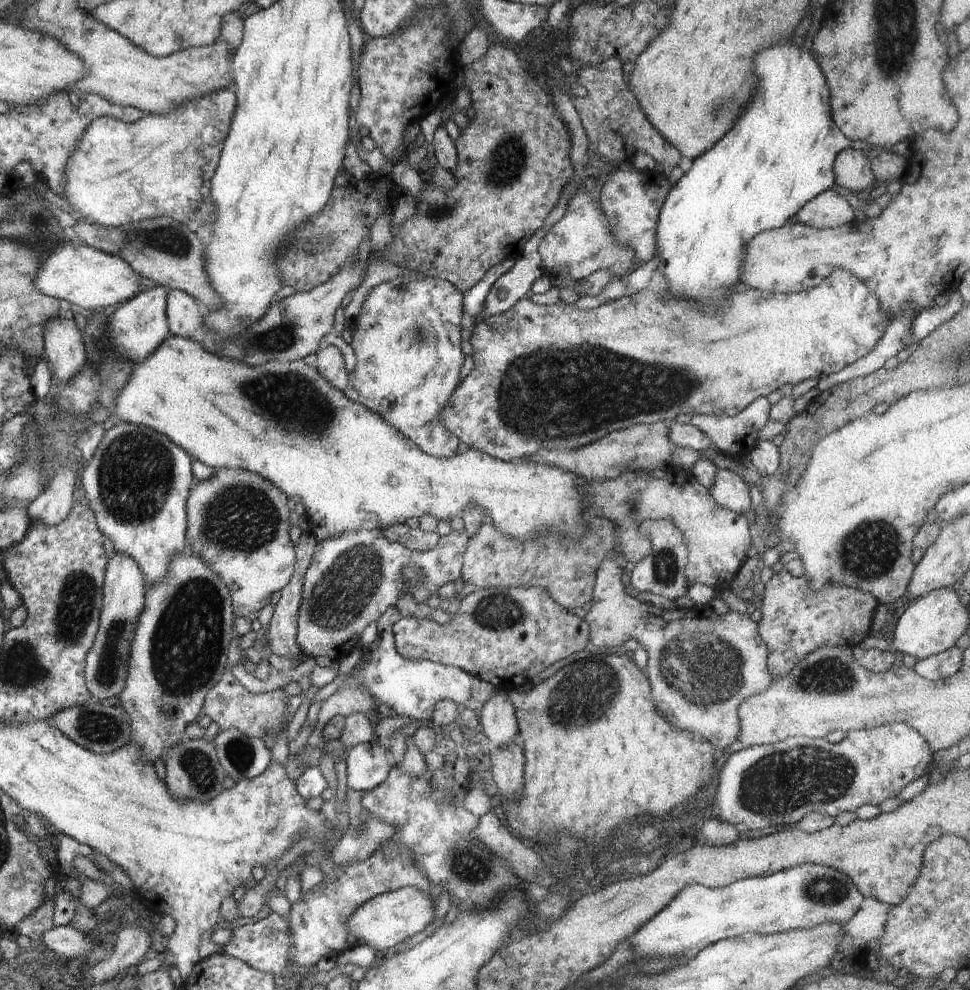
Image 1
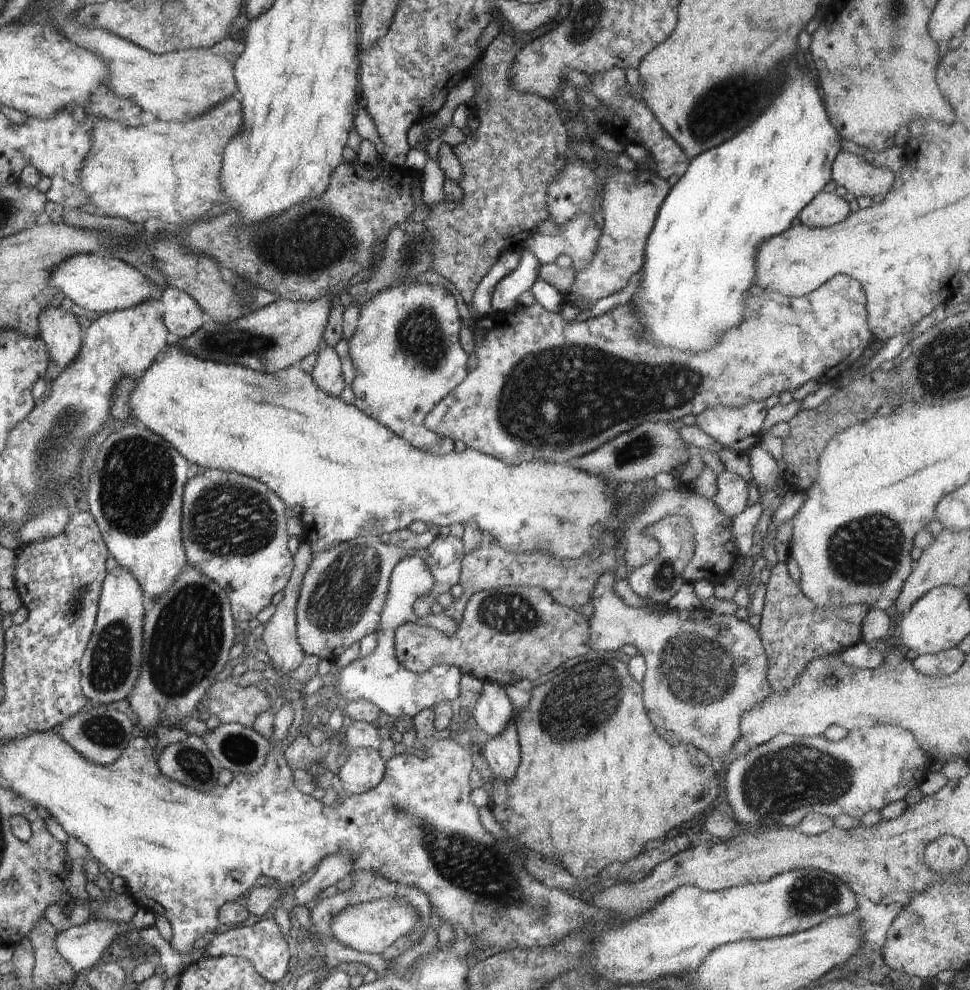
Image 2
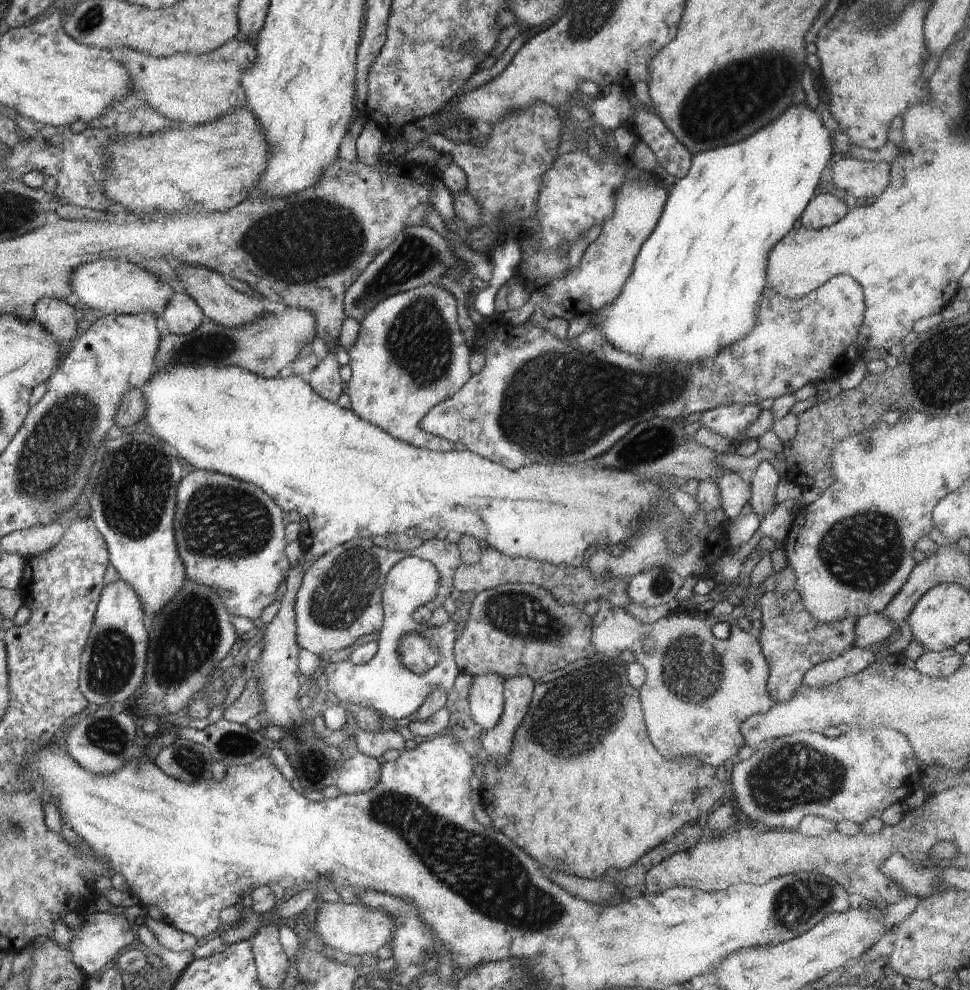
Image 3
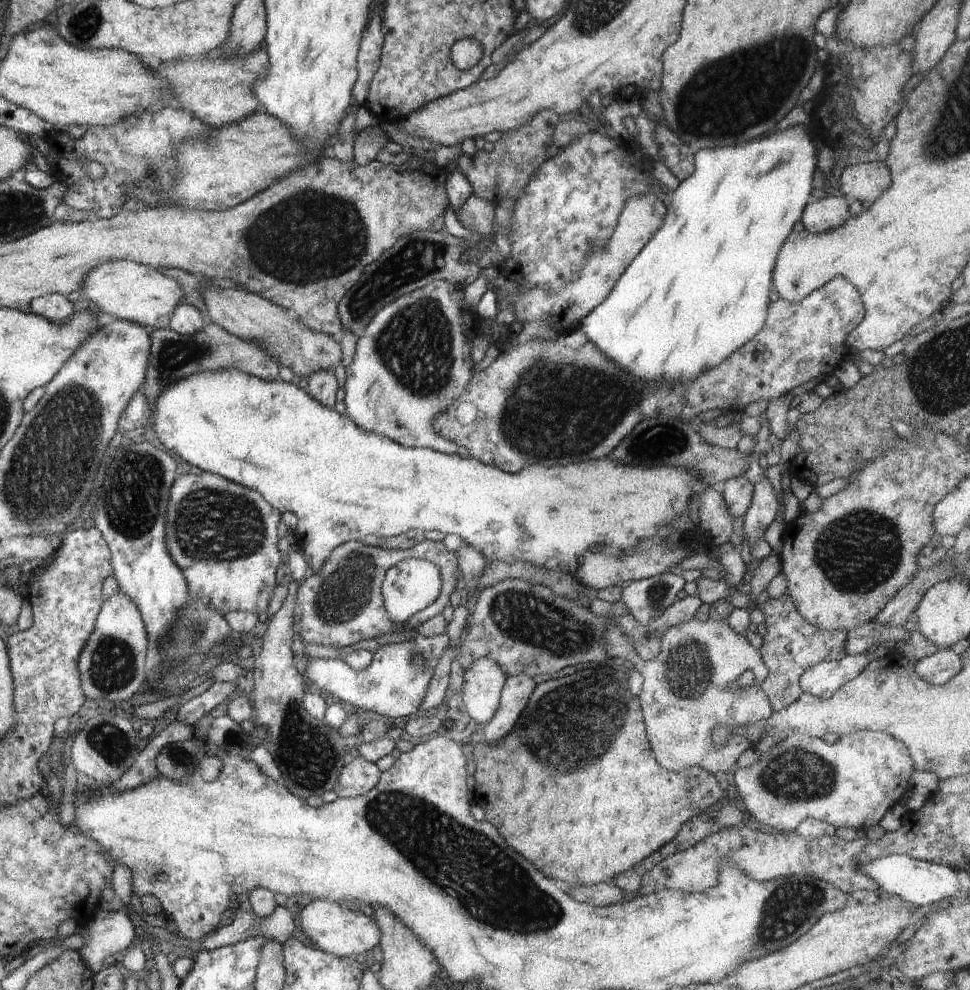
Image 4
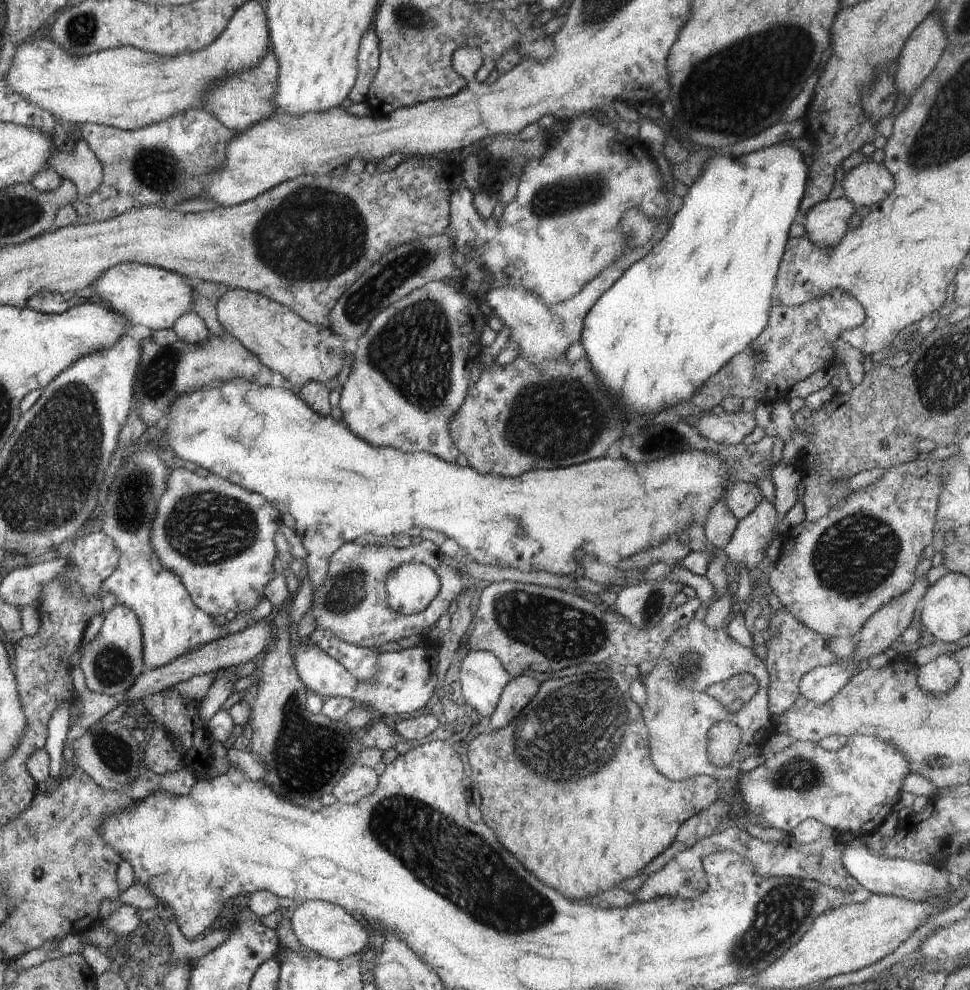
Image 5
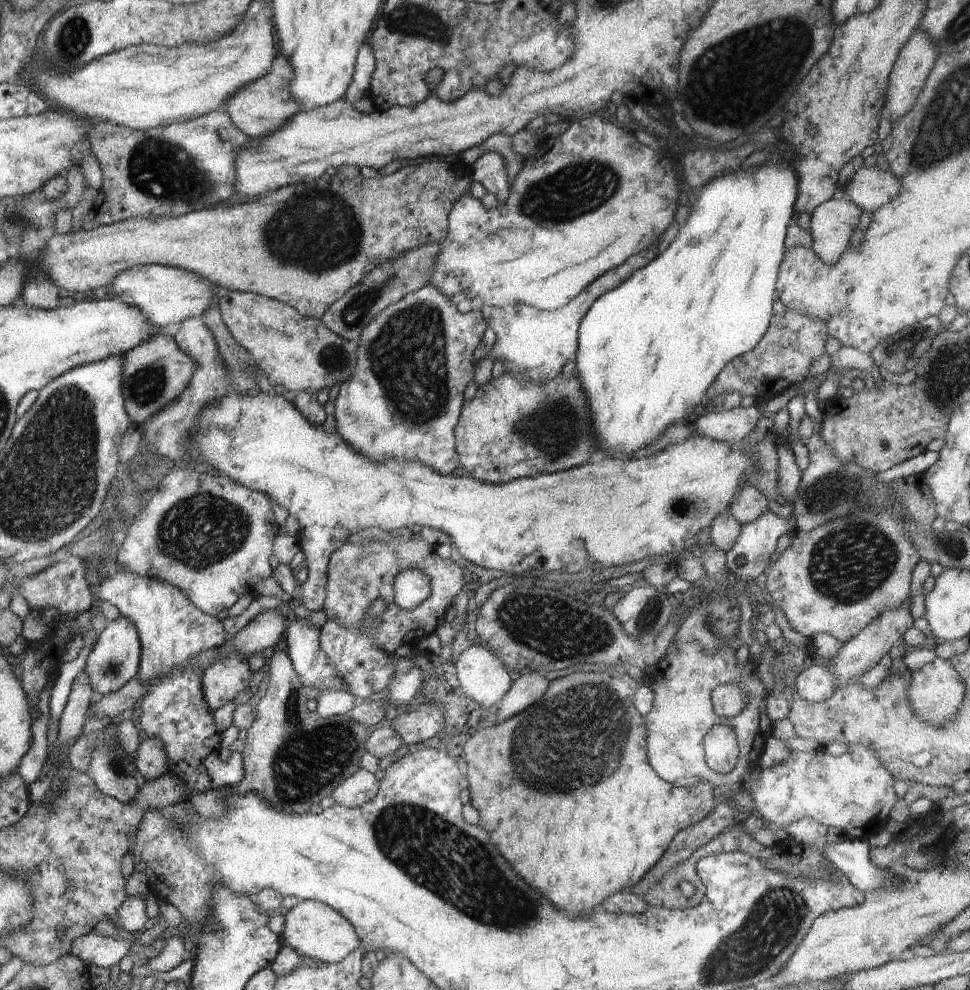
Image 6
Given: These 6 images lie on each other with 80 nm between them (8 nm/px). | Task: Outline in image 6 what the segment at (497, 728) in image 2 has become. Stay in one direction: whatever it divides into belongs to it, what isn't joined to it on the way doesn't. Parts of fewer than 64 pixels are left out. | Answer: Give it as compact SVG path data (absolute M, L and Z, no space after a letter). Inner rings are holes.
M474 644L464 650L460 654L455 667L456 676L458 676L460 687L462 687L465 696L480 704L483 710L484 708L489 710L495 704L498 705L500 700L502 701L502 698L504 698L504 694L510 690L513 682L501 660L495 654L492 654L490 650L486 650L480 645Z

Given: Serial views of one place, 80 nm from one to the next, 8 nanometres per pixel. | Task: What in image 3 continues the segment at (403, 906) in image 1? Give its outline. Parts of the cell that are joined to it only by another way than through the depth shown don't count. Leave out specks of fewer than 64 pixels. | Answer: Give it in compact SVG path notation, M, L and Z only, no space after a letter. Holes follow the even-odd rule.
M340 900L339 903L332 904L323 901L316 908L315 930L330 954L344 952L359 959L364 954L374 955L379 948L390 942L396 930L396 920L394 916L361 902L345 904Z

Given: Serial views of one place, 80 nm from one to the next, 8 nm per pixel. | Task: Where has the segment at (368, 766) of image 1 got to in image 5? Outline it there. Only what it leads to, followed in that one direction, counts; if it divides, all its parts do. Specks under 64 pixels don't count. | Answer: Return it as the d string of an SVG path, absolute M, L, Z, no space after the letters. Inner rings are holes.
M356 763L333 788L334 798L345 805L356 804L371 795L377 788L379 776L374 769Z

